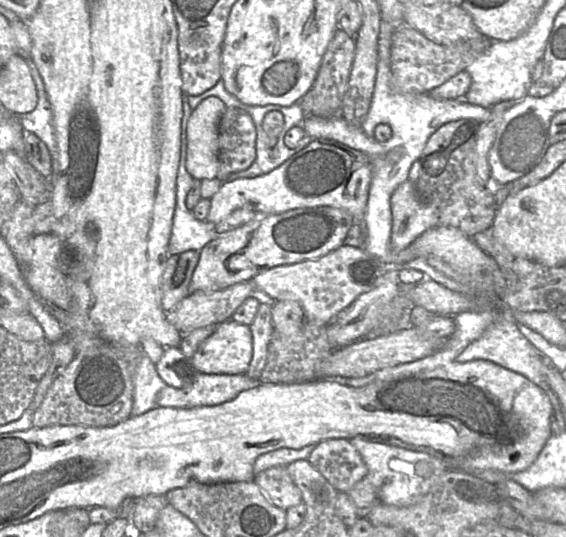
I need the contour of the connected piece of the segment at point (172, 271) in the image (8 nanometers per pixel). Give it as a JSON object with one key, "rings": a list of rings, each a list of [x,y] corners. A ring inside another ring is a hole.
{"rings":[[[188,250],[170,254],[162,274],[162,307],[172,310],[182,299],[189,295],[189,285],[199,262],[200,251]]]}

